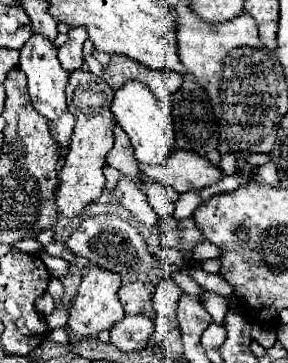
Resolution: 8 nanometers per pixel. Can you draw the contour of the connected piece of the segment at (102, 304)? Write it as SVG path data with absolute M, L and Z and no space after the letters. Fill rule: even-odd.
M88 267L84 269L84 277L80 283L80 289L76 293L76 297L72 299L72 307L70 307L70 317L66 327L70 329L70 333L76 339L86 339L86 337L94 337L104 329L112 329L114 323L118 323L126 313L118 301L118 289L120 289L120 275L106 271L102 267Z

